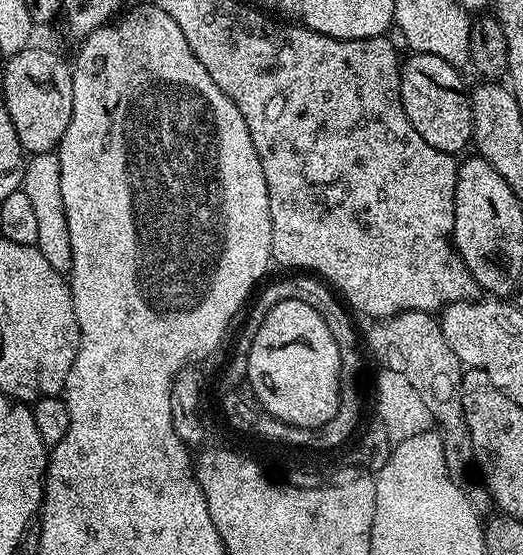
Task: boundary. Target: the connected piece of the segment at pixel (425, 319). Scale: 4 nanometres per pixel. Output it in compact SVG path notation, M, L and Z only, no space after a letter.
M406 310L391 318L376 321L372 326L375 327L367 334L372 352L384 358L387 361L384 363L390 369L402 371L409 383L413 384L418 396L421 396L421 404L432 414L441 439L446 467L453 478L462 479L467 467L472 467L475 457L459 391L464 367L457 360L453 348L449 348L449 340L445 340L438 317L426 310Z

